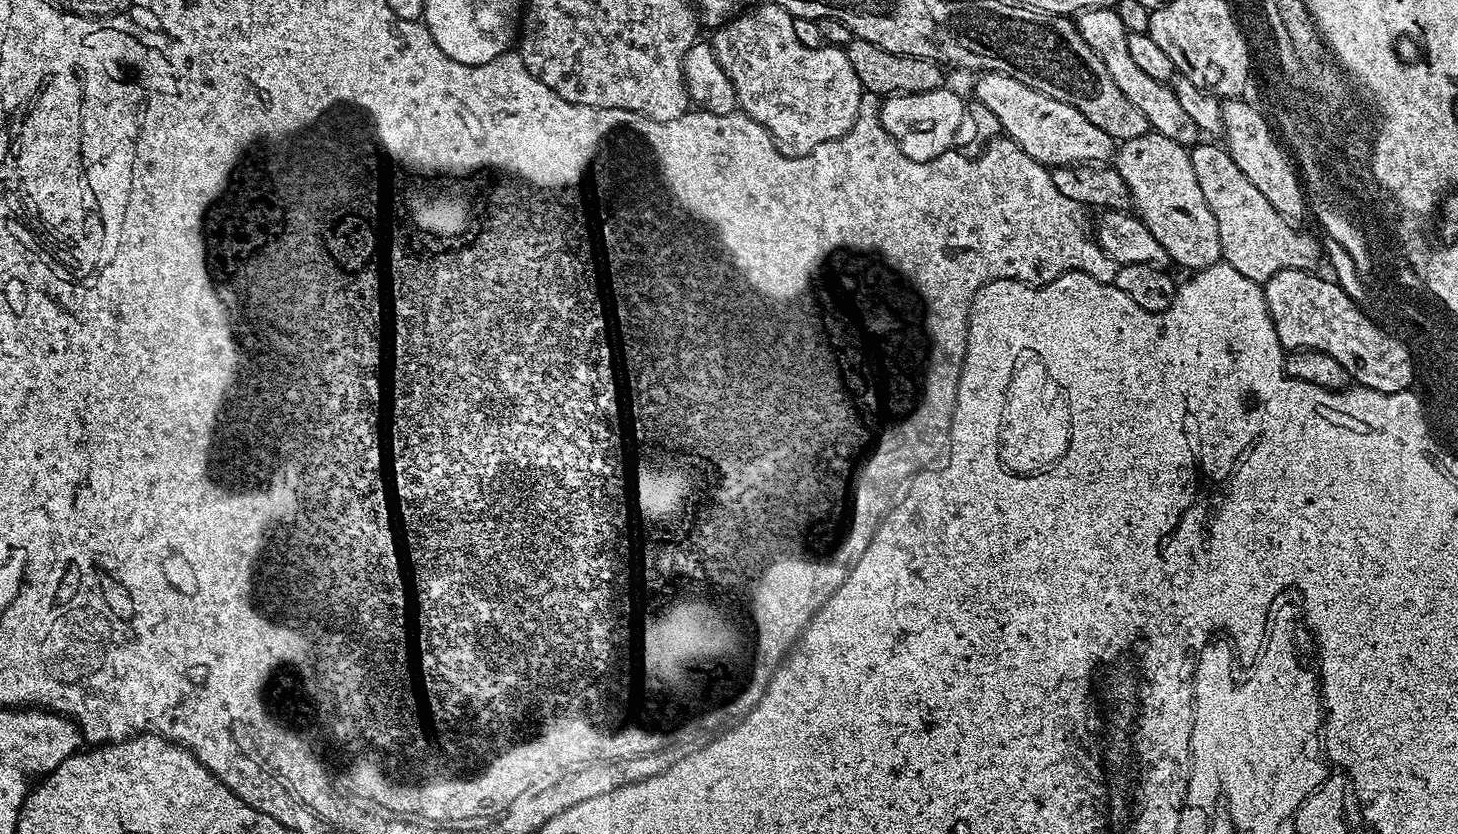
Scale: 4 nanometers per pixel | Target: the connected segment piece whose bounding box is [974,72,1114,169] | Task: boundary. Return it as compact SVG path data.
M993 72L983 73L976 84L975 99L982 102L994 115L998 117L998 122L1003 135L1009 140L1013 140L1019 148L1026 150L1030 158L1034 158L1040 164L1049 169L1061 168L1067 164L1100 164L1108 162L1114 156L1114 142L1106 130L1098 130L1086 114L1078 114L1074 106L1066 106L1066 102L1058 102L1058 98L1050 98L1030 86L1026 82L1018 82L1018 78L1010 78L1006 74L994 74Z

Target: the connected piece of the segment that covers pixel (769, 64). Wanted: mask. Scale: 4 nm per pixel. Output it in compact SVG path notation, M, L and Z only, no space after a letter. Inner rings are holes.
M774 2L759 4L741 12L711 33L712 53L734 86L739 111L754 118L754 122L761 124L772 135L777 150L783 156L810 156L815 148L822 146L822 142L842 138L852 129L860 117L860 105L865 103L866 93L843 47L802 46L802 42L798 42L798 34L794 34L794 17L791 14Z

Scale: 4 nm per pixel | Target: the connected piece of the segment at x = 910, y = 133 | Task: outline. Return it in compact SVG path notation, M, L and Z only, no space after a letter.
M945 86L926 94L889 96L879 105L882 126L892 135L892 140L906 158L914 162L930 162L955 148L967 149L967 144L977 139L974 118L970 118L966 100L951 92L950 88Z

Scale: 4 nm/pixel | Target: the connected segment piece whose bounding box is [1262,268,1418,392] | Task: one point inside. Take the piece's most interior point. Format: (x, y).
(1308, 312)

